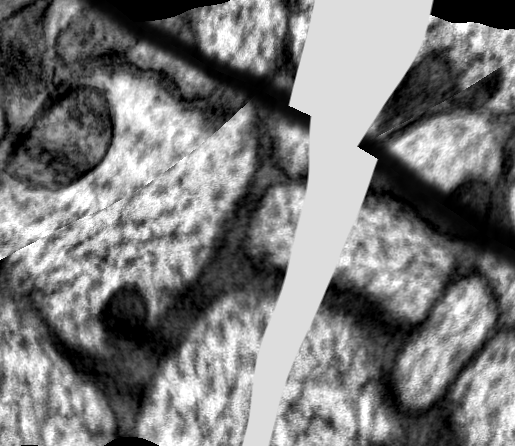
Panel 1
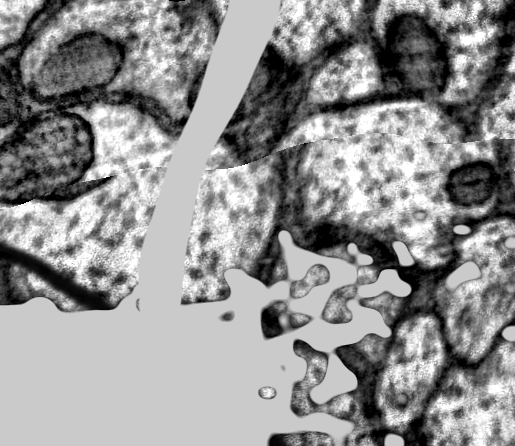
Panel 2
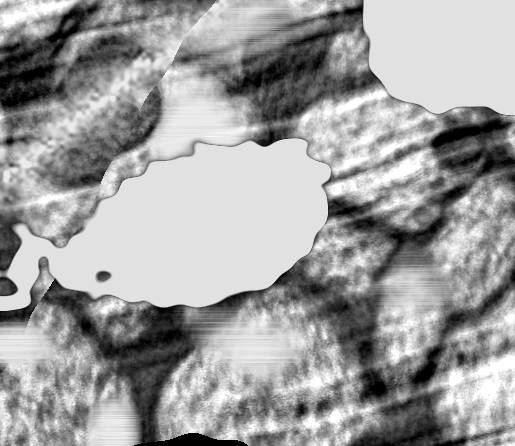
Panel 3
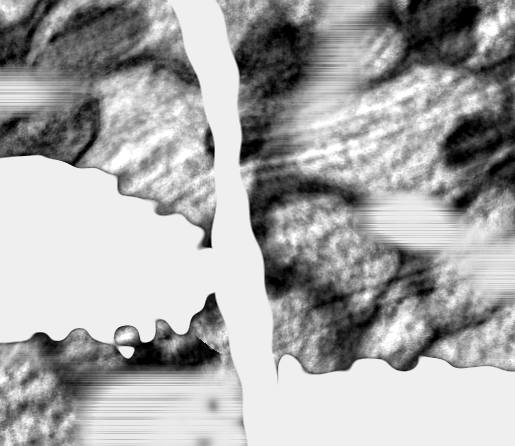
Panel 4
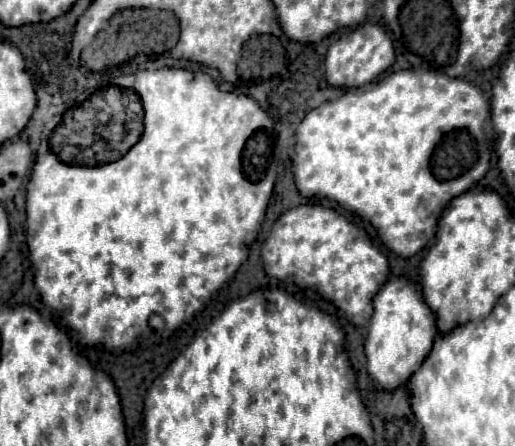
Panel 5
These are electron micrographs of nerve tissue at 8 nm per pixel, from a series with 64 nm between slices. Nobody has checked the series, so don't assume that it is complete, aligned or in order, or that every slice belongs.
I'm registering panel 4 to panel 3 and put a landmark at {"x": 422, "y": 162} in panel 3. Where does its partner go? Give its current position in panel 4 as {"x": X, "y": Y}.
{"x": 427, "y": 164}

